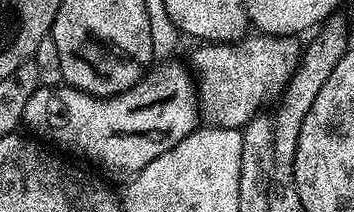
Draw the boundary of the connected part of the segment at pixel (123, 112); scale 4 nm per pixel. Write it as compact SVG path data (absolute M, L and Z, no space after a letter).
M162 62L151 67L141 80L136 81L131 88L115 96L99 98L90 96L69 86L48 88L39 86L28 98L28 106L24 106L22 115L25 127L32 131L47 136L54 144L99 164L106 172L123 172L126 178L133 178L148 162L160 158L172 146L181 140L186 140L188 134L196 131L200 124L198 90L195 87L195 78L191 69L185 63Z

